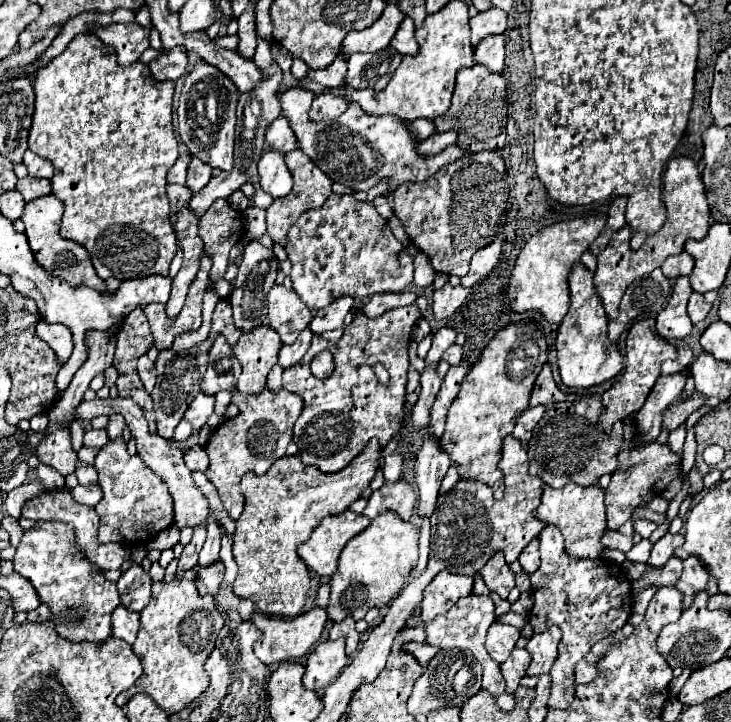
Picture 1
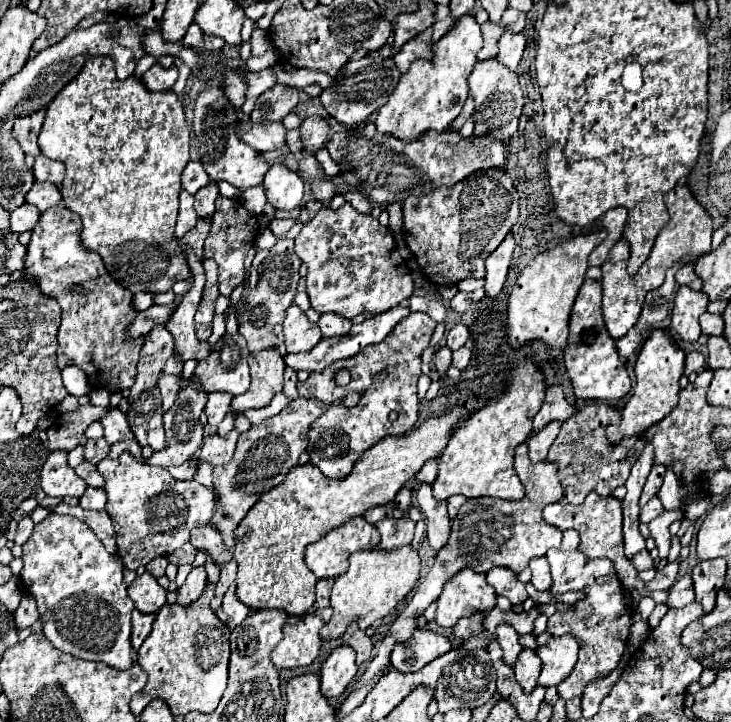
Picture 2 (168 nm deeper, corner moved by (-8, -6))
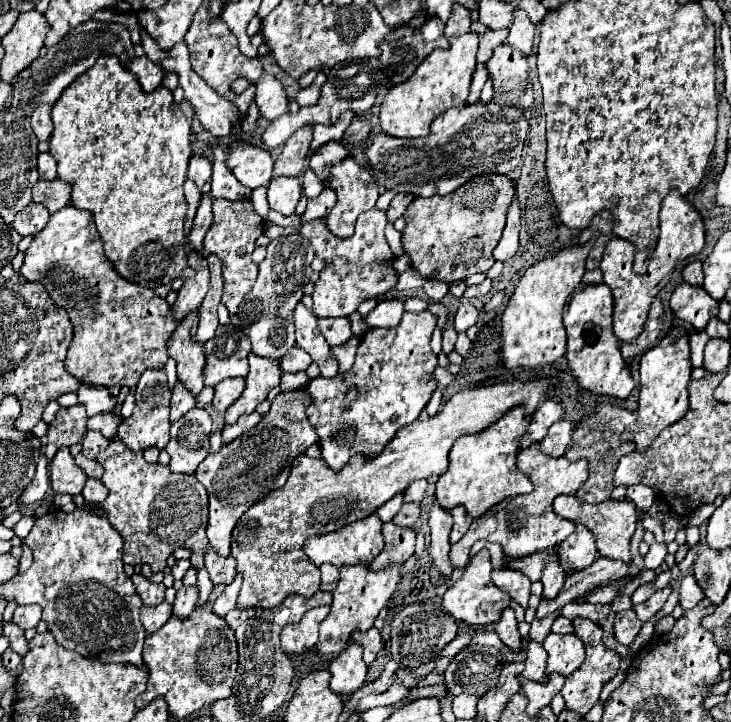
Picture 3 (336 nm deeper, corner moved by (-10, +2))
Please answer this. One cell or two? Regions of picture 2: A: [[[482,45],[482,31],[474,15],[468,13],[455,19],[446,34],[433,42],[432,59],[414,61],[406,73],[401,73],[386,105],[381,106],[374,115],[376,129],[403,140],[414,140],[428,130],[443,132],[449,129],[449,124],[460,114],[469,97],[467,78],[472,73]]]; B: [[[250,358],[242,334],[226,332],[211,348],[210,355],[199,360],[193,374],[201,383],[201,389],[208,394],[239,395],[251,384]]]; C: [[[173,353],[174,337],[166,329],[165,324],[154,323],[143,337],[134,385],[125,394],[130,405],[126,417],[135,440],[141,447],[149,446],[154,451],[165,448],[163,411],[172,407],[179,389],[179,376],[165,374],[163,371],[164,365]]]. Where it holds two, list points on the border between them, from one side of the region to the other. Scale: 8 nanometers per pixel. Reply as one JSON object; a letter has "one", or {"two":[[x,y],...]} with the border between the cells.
{"A":"one","B":"one","C":{"two":[[163,371],[156,380],[163,410]]}}

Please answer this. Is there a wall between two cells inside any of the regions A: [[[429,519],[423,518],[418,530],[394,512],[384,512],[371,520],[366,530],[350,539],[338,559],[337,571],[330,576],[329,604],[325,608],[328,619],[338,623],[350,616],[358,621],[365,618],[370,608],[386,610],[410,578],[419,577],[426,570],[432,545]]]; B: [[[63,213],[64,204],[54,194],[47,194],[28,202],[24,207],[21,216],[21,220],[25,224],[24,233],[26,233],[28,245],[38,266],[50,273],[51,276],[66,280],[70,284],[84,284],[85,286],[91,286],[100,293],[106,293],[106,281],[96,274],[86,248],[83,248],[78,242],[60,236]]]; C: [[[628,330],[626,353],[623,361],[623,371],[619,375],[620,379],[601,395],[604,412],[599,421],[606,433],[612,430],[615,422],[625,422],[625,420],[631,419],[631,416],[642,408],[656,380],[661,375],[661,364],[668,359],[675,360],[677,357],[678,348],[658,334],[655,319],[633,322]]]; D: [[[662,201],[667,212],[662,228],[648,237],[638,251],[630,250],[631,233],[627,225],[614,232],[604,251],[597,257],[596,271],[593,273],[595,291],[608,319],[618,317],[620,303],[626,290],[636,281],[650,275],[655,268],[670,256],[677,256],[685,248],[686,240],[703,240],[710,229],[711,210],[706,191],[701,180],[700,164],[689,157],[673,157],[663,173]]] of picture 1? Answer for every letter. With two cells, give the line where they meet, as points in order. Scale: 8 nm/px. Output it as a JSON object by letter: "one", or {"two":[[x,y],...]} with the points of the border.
{"A":{"two":[[419,530],[417,539],[418,558],[417,563],[412,569],[412,575]]},"B":"one","C":"one","D":"one"}

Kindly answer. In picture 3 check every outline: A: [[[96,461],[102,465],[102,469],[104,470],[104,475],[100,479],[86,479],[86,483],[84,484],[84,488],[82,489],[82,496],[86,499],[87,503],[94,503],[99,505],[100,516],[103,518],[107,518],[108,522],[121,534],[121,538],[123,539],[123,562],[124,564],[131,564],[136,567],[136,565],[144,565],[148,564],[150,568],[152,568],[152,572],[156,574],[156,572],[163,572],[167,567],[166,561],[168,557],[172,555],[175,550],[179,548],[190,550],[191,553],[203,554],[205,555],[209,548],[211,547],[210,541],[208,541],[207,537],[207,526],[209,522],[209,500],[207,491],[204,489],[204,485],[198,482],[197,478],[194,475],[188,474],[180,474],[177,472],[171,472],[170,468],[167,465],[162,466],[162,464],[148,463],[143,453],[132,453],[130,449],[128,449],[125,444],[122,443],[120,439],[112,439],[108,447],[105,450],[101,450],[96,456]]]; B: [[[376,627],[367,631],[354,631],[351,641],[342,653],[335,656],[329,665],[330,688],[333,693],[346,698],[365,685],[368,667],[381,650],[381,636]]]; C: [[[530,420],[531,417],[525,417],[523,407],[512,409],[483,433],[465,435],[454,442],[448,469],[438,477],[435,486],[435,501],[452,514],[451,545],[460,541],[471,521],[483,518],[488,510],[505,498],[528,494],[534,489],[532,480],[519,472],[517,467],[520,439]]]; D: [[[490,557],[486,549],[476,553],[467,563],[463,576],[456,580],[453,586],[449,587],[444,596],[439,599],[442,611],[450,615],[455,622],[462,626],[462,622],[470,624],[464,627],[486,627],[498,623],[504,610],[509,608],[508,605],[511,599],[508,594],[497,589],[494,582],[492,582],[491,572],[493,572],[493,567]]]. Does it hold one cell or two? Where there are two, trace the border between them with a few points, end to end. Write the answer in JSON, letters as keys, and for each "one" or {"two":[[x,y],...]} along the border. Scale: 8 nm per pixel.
{"A":{"two":[[100,479],[108,492],[106,497],[98,504]]},"B":{"two":[[350,642],[354,641],[362,648],[362,658],[368,666]]},"C":{"two":[[450,511],[460,506],[471,520]]},"D":"one"}

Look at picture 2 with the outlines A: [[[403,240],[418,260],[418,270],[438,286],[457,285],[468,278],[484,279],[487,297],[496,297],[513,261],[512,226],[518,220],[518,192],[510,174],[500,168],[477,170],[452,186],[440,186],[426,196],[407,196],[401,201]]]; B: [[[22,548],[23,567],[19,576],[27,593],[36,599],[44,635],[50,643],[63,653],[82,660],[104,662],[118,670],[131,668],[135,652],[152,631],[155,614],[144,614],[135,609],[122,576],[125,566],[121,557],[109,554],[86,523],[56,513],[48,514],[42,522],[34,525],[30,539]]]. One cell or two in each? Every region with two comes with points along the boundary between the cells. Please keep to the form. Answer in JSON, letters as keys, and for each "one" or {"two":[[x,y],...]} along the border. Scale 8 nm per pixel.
{"A":{"two":[[509,231],[485,258],[484,278]]},"B":{"two":[[134,608],[130,615],[129,635],[129,642],[134,652]]}}

